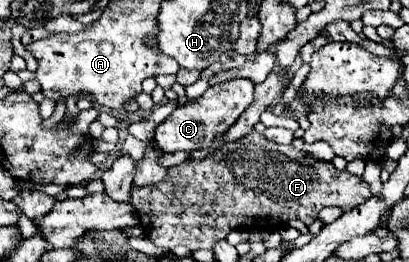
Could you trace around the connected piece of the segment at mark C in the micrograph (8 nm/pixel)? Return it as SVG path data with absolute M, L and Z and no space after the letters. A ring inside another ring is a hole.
M235 78L231 82L223 82L219 86L207 88L207 92L197 98L189 100L183 108L177 108L163 124L157 126L153 142L161 152L193 152L193 150L203 150L213 144L213 140L221 134L225 134L237 118L245 112L245 108L253 102L253 82Z

